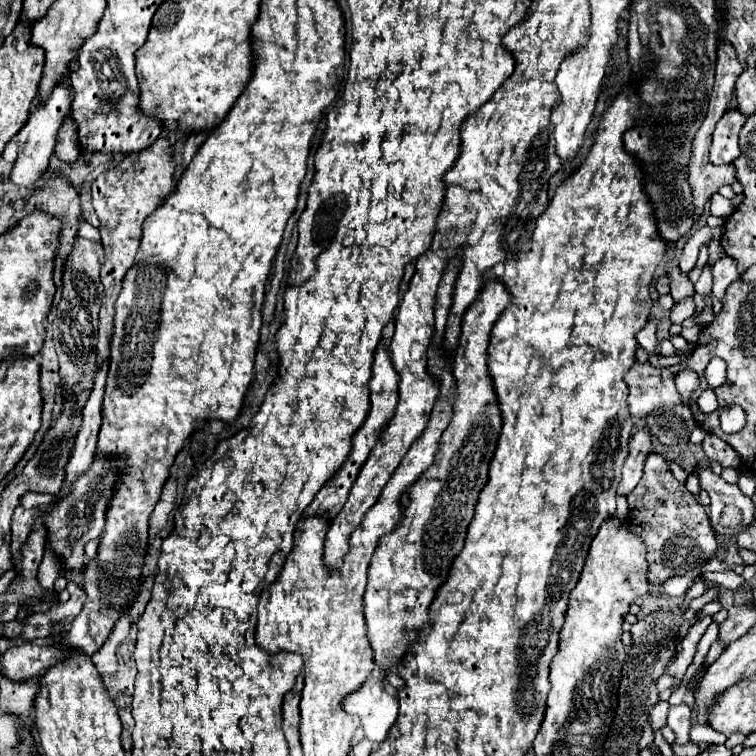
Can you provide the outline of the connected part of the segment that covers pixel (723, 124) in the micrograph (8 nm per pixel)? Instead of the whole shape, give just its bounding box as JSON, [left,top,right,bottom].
[710,110,746,166]

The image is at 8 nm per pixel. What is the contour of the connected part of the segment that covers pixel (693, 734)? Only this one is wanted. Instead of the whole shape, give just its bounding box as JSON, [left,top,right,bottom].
[690,724,726,745]

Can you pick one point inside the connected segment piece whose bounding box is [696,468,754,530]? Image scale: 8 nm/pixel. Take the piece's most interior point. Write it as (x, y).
(723, 494)

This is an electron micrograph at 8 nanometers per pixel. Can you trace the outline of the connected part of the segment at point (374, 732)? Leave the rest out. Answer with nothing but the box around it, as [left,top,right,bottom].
[342,678,398,742]

